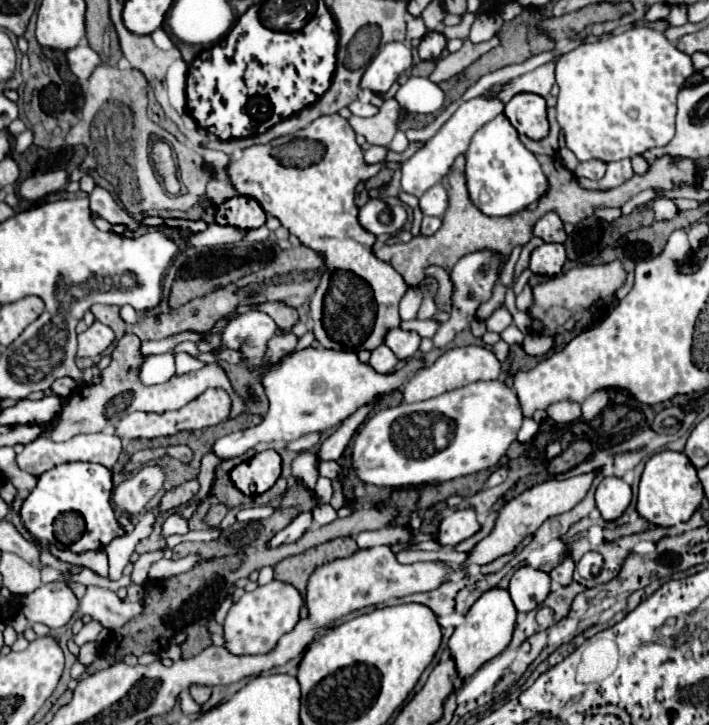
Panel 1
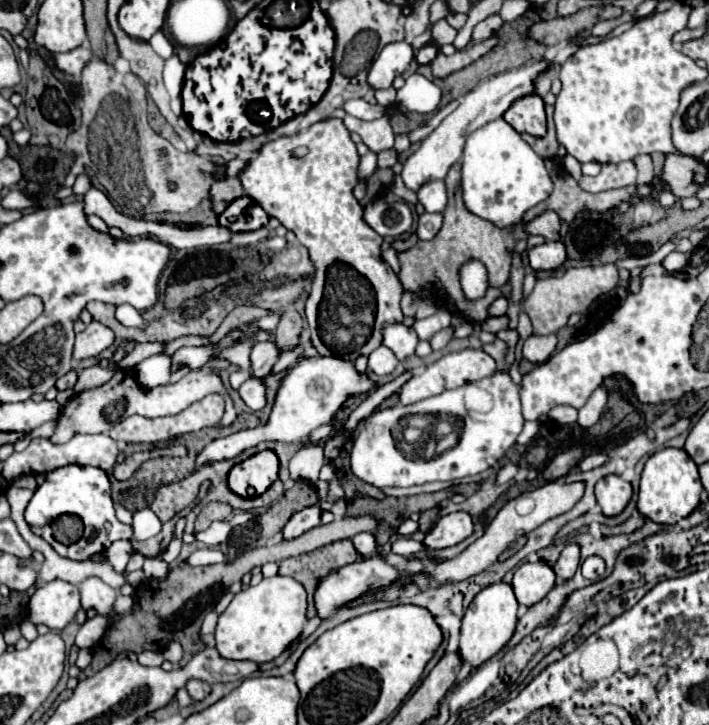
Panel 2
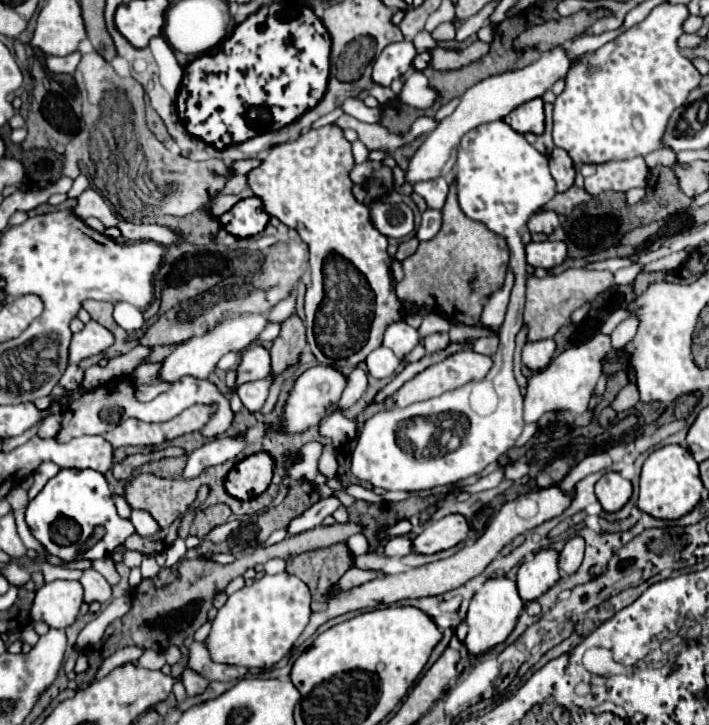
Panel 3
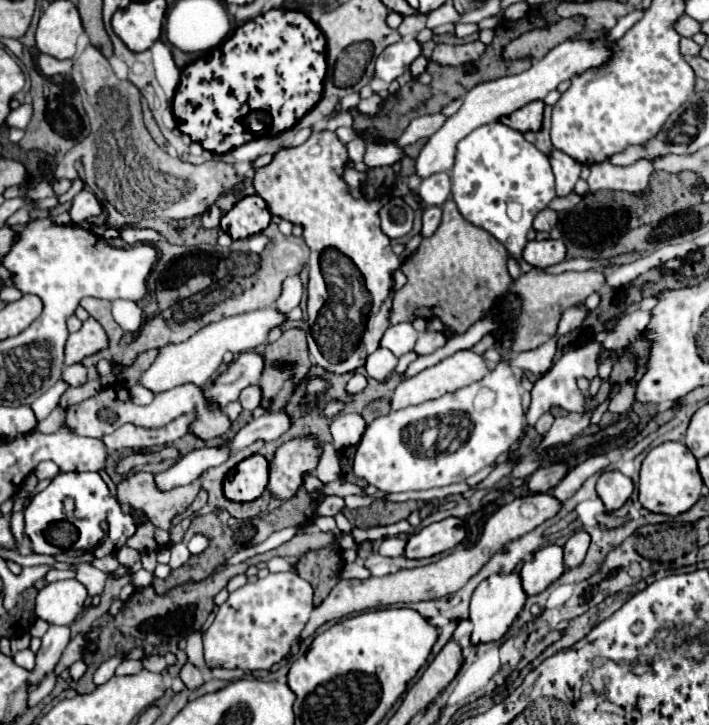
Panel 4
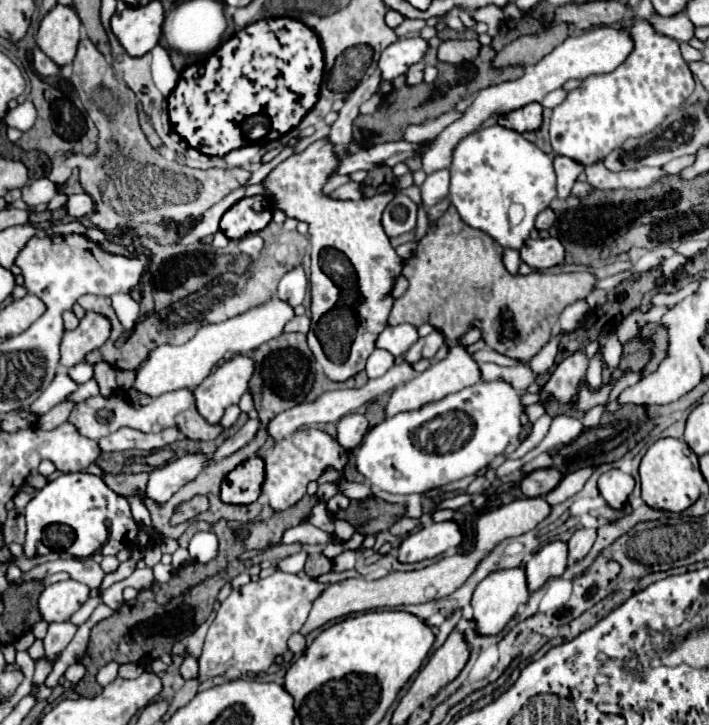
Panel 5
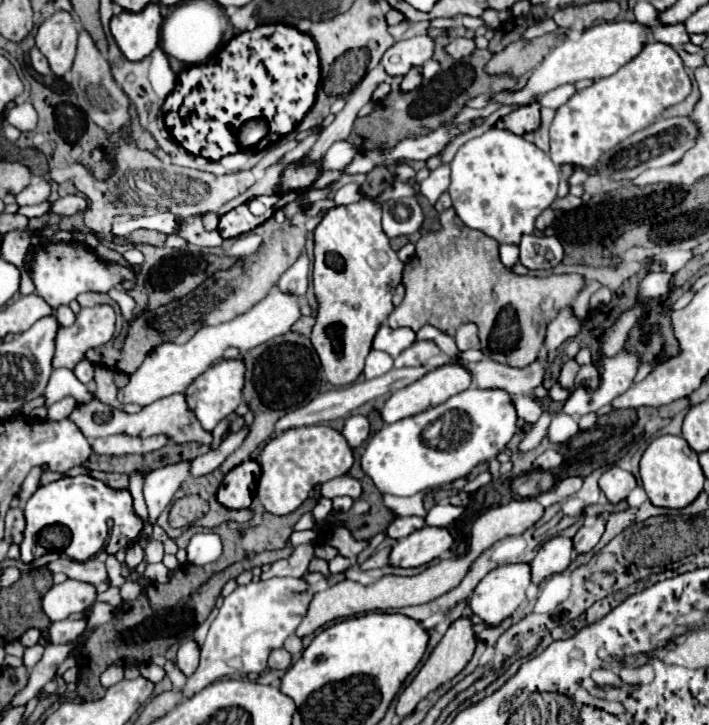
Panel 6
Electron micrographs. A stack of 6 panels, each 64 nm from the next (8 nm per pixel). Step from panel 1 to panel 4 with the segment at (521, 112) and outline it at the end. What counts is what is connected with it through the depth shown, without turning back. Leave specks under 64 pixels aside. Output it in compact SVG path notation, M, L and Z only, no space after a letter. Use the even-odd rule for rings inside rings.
M540 100L532 102L532 104L526 104L524 108L512 112L510 116L504 116L500 122L504 122L506 126L518 130L518 132L538 132L542 128L542 110L544 110L544 104Z

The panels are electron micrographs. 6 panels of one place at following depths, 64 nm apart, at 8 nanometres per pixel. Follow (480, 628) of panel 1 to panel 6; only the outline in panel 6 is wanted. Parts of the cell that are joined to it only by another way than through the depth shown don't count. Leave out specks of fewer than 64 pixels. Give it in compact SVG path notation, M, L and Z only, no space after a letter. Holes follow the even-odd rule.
M508 564L498 566L488 572L476 586L470 608L486 626L494 628L504 618L526 602L526 588L530 586L530 566L528 564Z

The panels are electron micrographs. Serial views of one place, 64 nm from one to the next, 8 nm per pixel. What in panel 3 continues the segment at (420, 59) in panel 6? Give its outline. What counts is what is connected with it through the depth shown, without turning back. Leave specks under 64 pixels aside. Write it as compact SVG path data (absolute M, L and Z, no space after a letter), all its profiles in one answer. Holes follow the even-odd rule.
M402 40L396 44L388 44L374 62L372 80L380 86L390 86L394 78L400 78L412 66L416 54L418 52L412 42Z

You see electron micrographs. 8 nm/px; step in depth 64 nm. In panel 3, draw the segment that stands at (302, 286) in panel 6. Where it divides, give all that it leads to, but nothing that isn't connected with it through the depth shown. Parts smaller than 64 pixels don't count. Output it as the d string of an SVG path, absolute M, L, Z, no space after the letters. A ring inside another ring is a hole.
M294 294L288 296L286 300L282 300L278 306L274 306L274 308L270 310L268 320L270 320L270 322L282 322L282 320L286 320L286 318L294 312L294 302L296 302Z

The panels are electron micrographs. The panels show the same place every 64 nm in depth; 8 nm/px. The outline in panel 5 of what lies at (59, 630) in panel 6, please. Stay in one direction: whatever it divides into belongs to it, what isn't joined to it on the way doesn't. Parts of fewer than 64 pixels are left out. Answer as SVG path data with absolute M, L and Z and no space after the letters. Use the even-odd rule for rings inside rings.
M54 622L48 628L46 634L46 644L44 644L44 656L46 660L56 660L56 656L68 646L68 642L74 638L78 626L74 626L72 622Z

